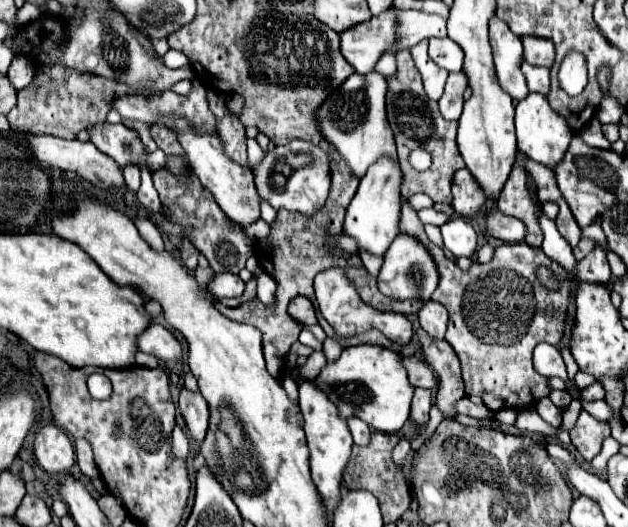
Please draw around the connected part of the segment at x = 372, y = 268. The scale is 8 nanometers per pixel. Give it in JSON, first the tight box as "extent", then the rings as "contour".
{"extent":[359,251,383,277],"contour":[[[361,251],[359,257],[363,259],[363,265],[371,273],[371,277],[377,277],[379,275],[379,269],[381,269],[381,263],[383,263],[383,257],[375,257],[375,255],[369,255],[365,251]]]}

